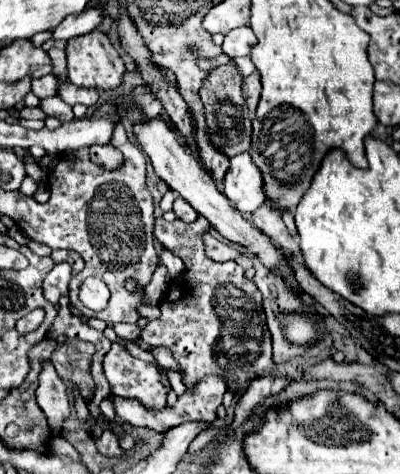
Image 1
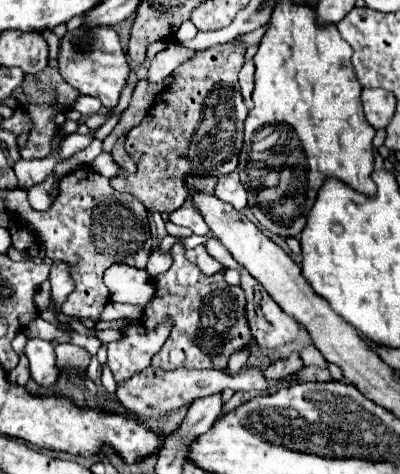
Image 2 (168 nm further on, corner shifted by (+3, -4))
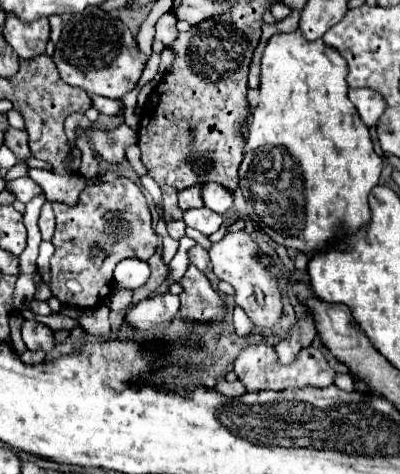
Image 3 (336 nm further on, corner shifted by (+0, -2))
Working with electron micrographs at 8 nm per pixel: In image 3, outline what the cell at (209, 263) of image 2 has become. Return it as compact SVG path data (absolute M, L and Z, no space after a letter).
M192 246L188 250L188 258L190 258L190 264L194 264L198 270L206 270L206 266L210 264L210 258L208 258L208 252L202 248L202 246Z

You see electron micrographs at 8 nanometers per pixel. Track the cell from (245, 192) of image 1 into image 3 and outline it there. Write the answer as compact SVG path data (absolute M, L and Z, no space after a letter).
M206 182L202 184L202 202L206 208L218 214L226 214L234 206L234 196L228 190L224 190L224 186L216 182Z

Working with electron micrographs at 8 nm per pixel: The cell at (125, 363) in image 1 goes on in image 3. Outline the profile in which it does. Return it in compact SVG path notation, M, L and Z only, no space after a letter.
M166 292L162 296L146 298L138 302L134 308L130 308L130 312L126 314L126 320L136 328L144 330L146 334L160 334L168 330L178 308L180 308L178 296Z

